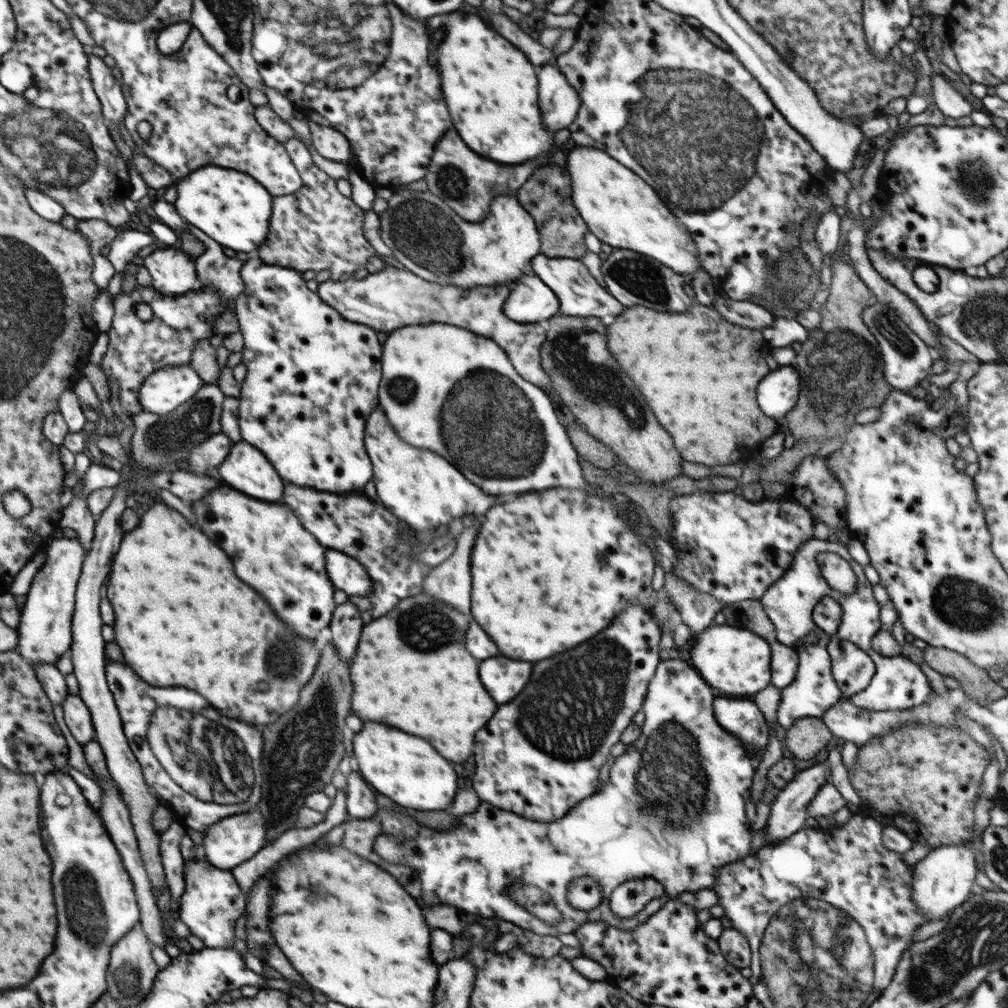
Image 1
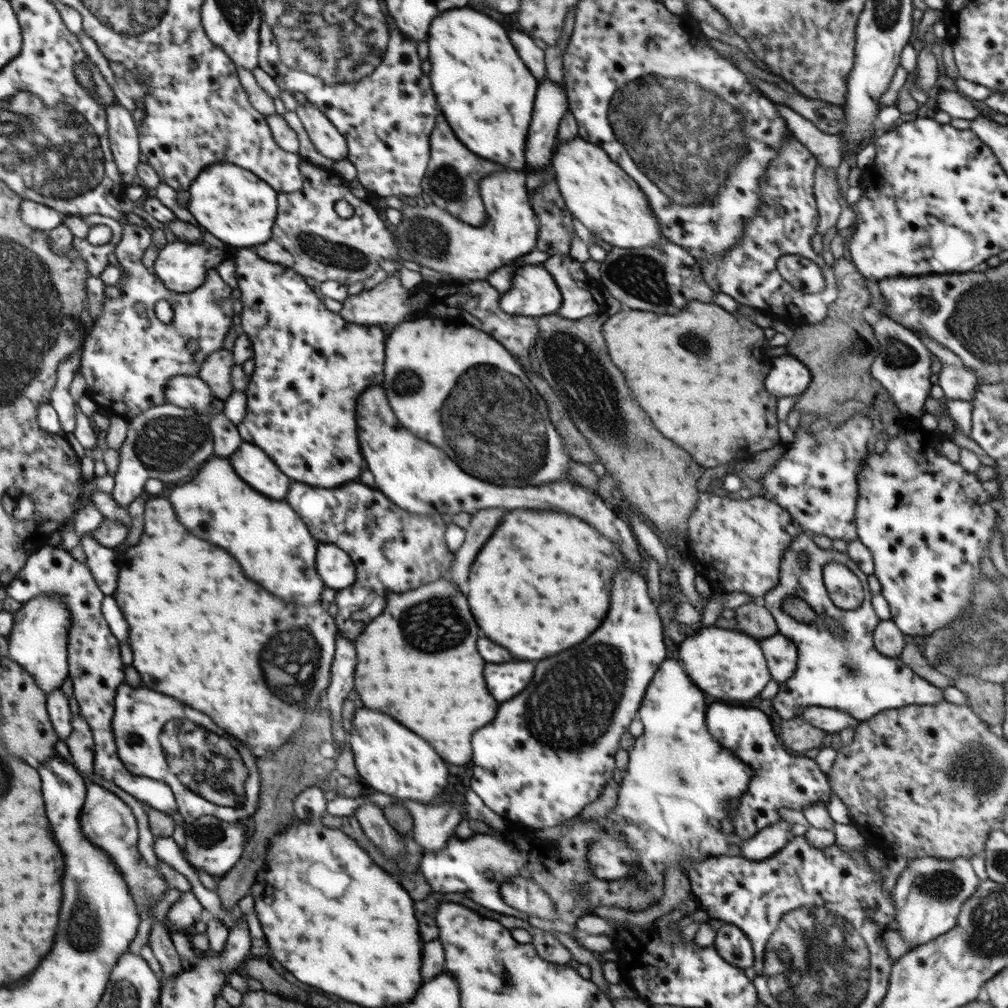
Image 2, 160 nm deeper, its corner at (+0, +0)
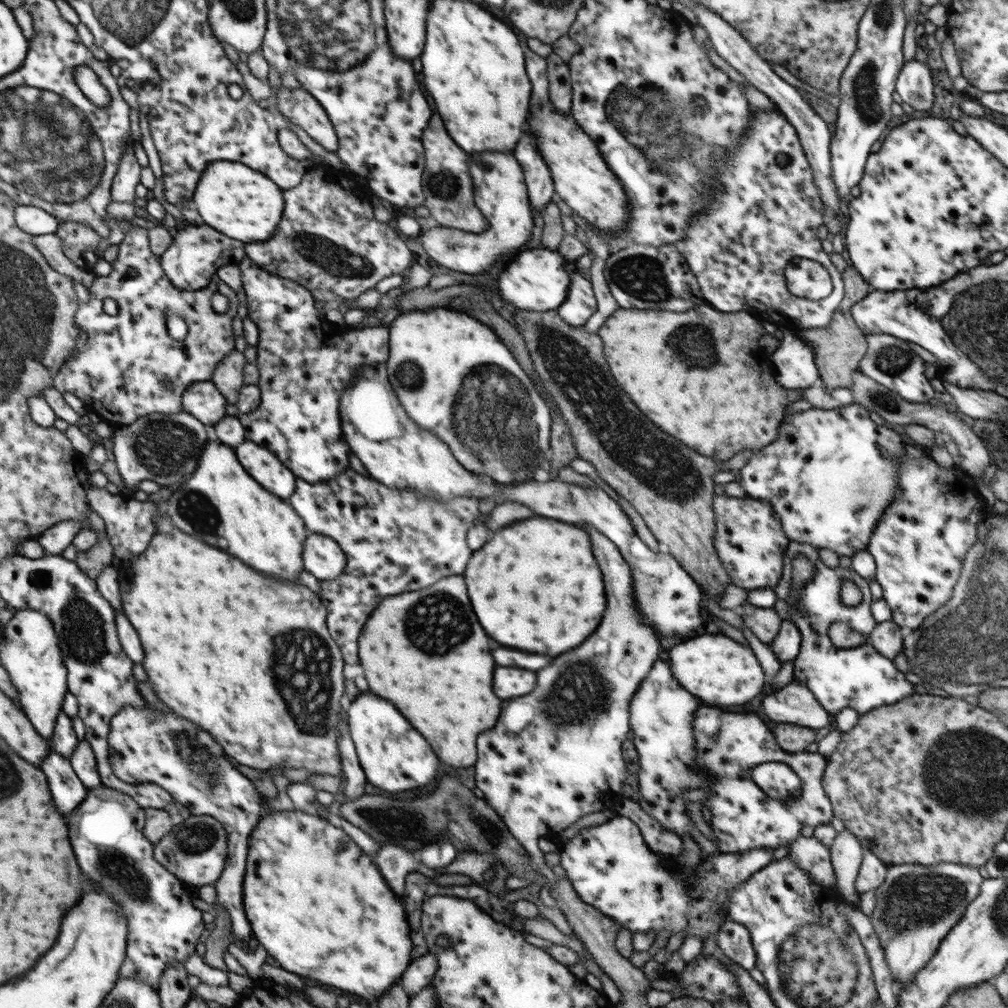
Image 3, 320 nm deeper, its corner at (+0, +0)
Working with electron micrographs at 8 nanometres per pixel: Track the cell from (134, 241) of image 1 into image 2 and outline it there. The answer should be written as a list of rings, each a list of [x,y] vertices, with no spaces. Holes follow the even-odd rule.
[[[124,223],[122,240],[116,245],[114,253],[123,268],[119,281],[105,285],[103,313],[99,319],[93,321],[91,332],[83,342],[81,358],[81,375],[86,381],[85,396],[92,400],[104,415],[110,419],[112,416],[130,420],[145,414],[155,406],[166,404],[165,386],[173,376],[199,376],[202,363],[212,352],[224,348],[224,338],[237,319],[234,313],[233,288],[222,280],[215,268],[208,272],[208,278],[196,291],[177,293],[168,290],[162,281],[153,272],[147,269],[142,257],[152,242],[150,229],[145,226]],[[217,299],[221,299],[219,303]],[[158,300],[167,300],[174,309],[175,316],[169,324],[164,324],[155,313],[154,305]],[[137,302],[142,302],[143,309],[139,311]],[[188,340],[196,340],[198,350],[190,352]]]

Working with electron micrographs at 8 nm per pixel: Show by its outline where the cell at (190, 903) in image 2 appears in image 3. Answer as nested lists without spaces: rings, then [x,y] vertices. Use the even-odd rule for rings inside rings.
[[[106,786],[89,789],[84,802],[70,816],[70,834],[74,836],[74,850],[78,852],[78,860],[82,860],[86,880],[104,888],[124,911],[128,923],[126,955],[136,967],[135,977],[159,988],[164,971],[175,962],[185,963],[190,955],[196,954],[196,945],[203,941],[207,931],[202,910],[192,904],[199,897],[198,890],[184,884],[156,859],[154,843],[145,836],[144,828],[145,809],[133,797]]]

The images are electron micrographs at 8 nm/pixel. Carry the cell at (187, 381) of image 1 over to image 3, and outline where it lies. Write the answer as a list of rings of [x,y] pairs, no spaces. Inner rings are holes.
[[[210,381],[192,383],[184,394],[183,411],[194,416],[204,425],[214,426],[226,414],[225,396]]]

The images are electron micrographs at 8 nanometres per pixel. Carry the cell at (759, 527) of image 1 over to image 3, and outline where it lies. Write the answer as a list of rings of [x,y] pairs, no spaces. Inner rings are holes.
[[[748,496],[714,497],[714,545],[734,585],[754,590],[775,587],[783,575],[783,556],[790,545],[772,506]]]

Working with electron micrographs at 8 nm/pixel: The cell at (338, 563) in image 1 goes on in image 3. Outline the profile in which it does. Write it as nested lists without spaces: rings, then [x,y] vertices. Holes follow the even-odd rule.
[[[309,532],[303,543],[303,567],[320,581],[334,580],[346,566],[346,555],[328,536]]]

